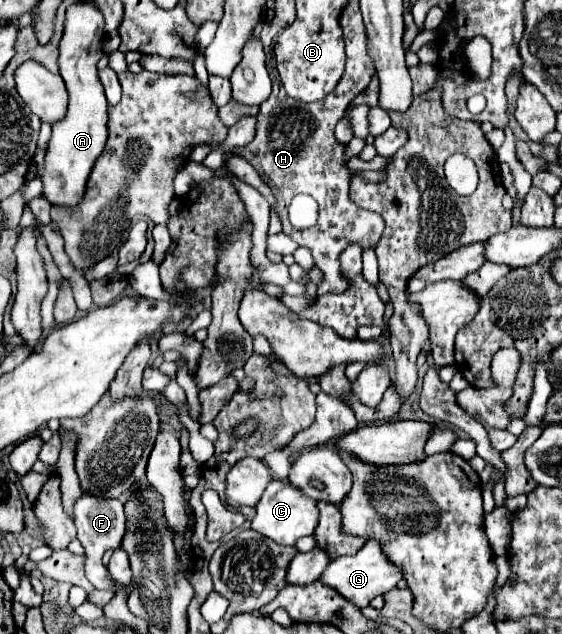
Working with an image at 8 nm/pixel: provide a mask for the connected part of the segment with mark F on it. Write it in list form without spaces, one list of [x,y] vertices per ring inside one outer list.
[[[81,495],[73,507],[73,521],[77,527],[77,539],[85,549],[85,577],[97,589],[115,591],[113,583],[107,579],[107,567],[101,563],[101,557],[107,549],[115,549],[121,545],[121,539],[125,535],[123,503],[119,499],[97,499],[93,495]]]

